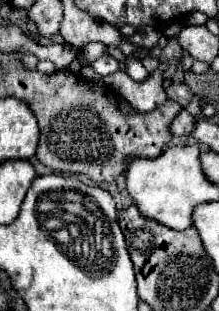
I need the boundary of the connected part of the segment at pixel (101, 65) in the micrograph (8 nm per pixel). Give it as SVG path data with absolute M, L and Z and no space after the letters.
M100 57L100 59L96 59L94 63L88 63L88 61L84 61L84 65L90 65L96 73L100 73L100 75L112 75L112 73L116 73L118 69L120 69L120 65L118 65L118 61L114 59L114 57Z

